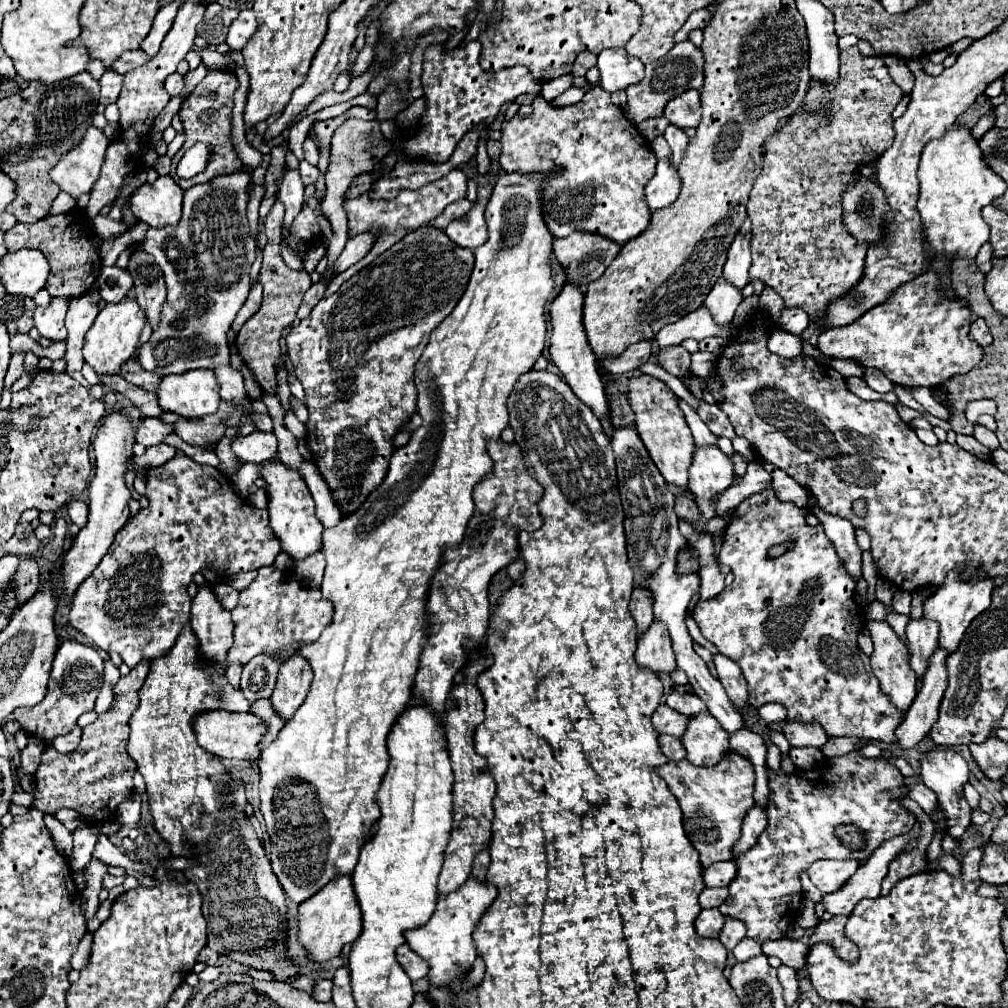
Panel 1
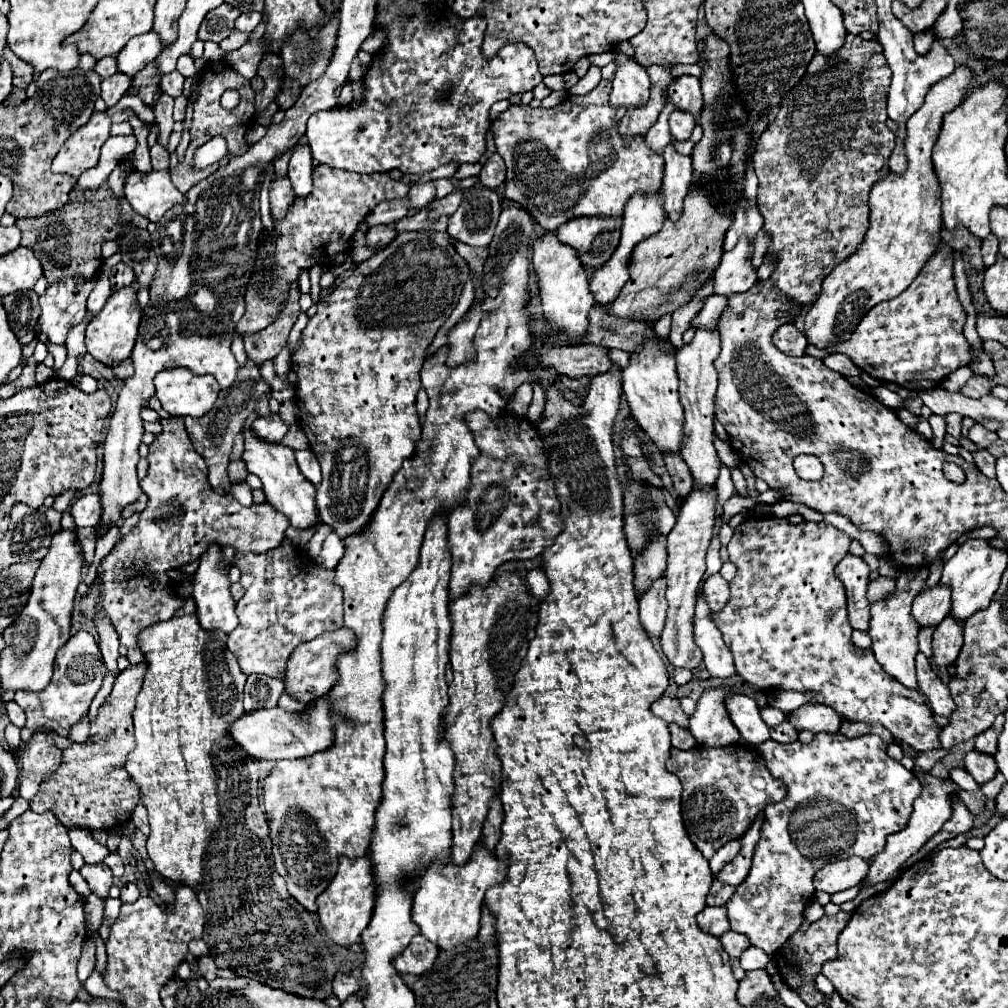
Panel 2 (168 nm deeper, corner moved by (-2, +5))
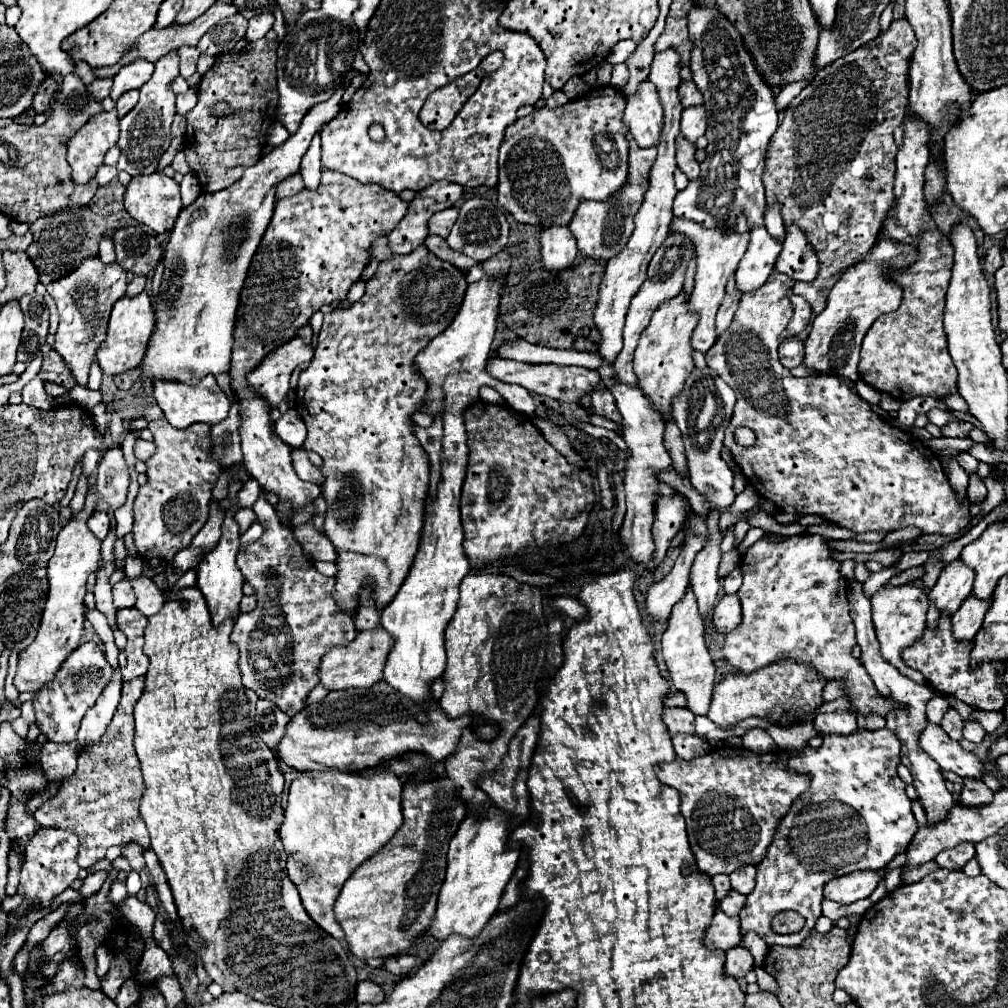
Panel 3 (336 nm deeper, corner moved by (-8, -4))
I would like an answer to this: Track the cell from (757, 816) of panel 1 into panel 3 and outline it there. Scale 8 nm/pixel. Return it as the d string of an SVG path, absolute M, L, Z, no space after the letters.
M717 874L717 878L711 878L713 882L713 888L715 888L715 904L721 902L721 898L725 898L731 890L731 884L729 884L729 876L727 874Z

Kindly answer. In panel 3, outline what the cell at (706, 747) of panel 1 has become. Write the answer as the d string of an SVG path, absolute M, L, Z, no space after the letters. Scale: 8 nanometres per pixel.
M781 658L749 674L737 672L737 674L725 676L715 686L707 716L711 722L719 726L731 726L745 718L757 716L781 728L791 728L803 718L811 716L823 704L821 694L825 684L827 684L825 678L817 674L817 668L813 668L811 664L799 664L793 658Z

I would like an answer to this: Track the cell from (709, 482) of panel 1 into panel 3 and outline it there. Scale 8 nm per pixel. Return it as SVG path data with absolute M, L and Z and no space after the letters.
M687 588L685 596L673 606L671 618L669 618L669 628L663 634L663 660L667 664L667 672L671 676L671 684L675 690L685 694L687 698L687 708L693 714L707 716L709 704L711 704L711 694L715 686L715 666L711 660L711 654L705 644L705 626L697 610L697 600L693 598L693 590Z

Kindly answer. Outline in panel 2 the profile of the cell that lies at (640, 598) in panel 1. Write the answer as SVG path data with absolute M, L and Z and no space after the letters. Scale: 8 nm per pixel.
M655 541L647 553L639 553L635 557L635 591L637 595L643 595L665 571L667 551L665 541Z

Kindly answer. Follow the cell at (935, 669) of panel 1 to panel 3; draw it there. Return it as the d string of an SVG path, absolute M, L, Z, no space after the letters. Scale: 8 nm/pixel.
M975 594L965 598L957 614L953 614L953 634L957 640L973 640L983 624L983 616L991 608L991 598L981 600Z

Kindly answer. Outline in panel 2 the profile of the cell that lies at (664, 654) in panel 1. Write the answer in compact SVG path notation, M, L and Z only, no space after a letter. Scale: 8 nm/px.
M665 577L655 581L651 591L647 591L639 601L639 619L649 639L659 639L667 619L667 599L665 599Z

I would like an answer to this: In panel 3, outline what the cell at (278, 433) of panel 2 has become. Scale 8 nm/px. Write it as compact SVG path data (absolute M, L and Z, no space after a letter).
M289 408L275 424L275 432L277 436L281 436L281 440L285 444L289 444L291 448L301 448L307 436L307 428L305 422L301 420L301 414L295 408Z

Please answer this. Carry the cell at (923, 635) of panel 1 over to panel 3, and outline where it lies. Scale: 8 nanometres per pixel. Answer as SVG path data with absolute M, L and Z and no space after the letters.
M961 558L949 562L937 580L937 584L927 592L927 596L937 604L941 612L955 614L961 602L971 594L975 582L975 572L961 562Z

